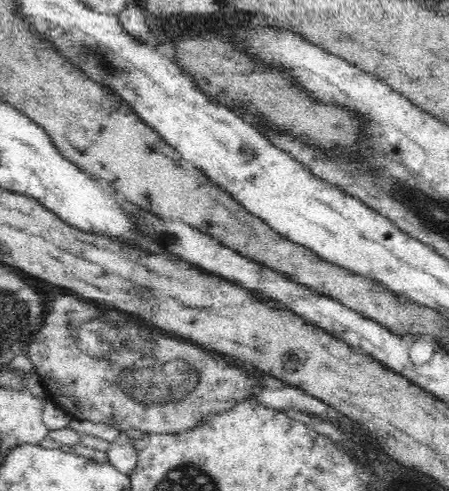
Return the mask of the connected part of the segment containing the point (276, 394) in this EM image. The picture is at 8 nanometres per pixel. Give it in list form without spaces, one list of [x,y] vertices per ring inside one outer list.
[[[264,385],[254,393],[258,403],[271,409],[280,411],[292,409],[302,413],[312,414],[320,419],[328,420],[342,417],[340,412],[336,412],[326,406],[322,400],[304,392],[304,390],[286,385],[285,388],[272,389]]]

